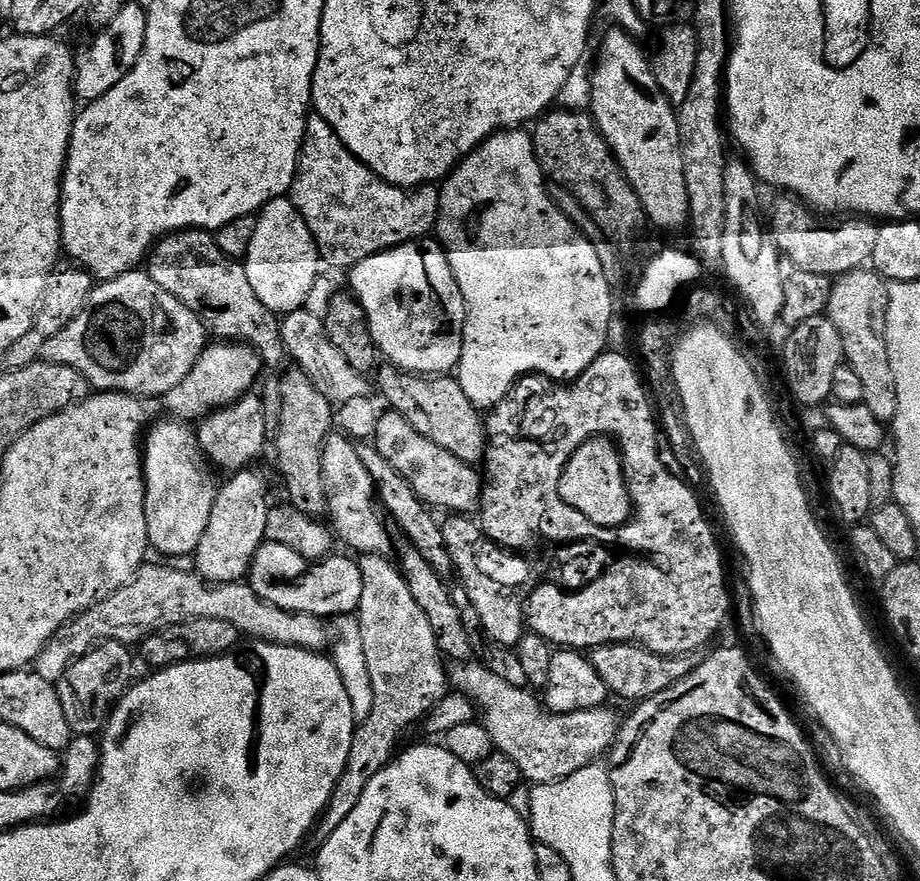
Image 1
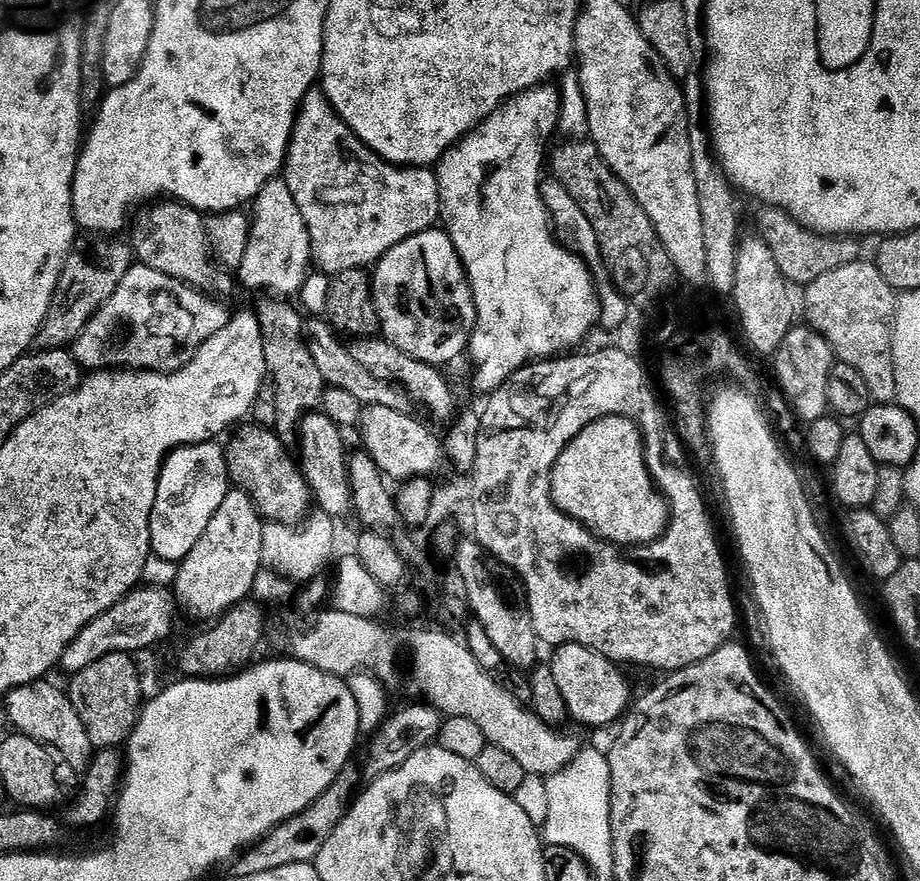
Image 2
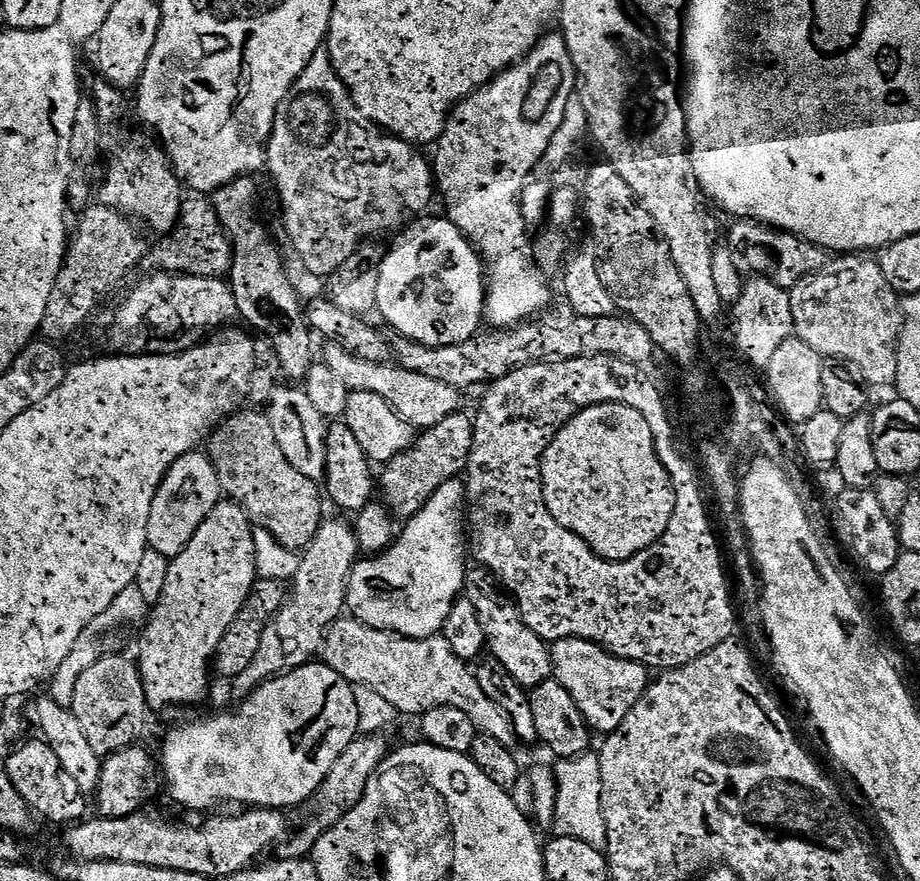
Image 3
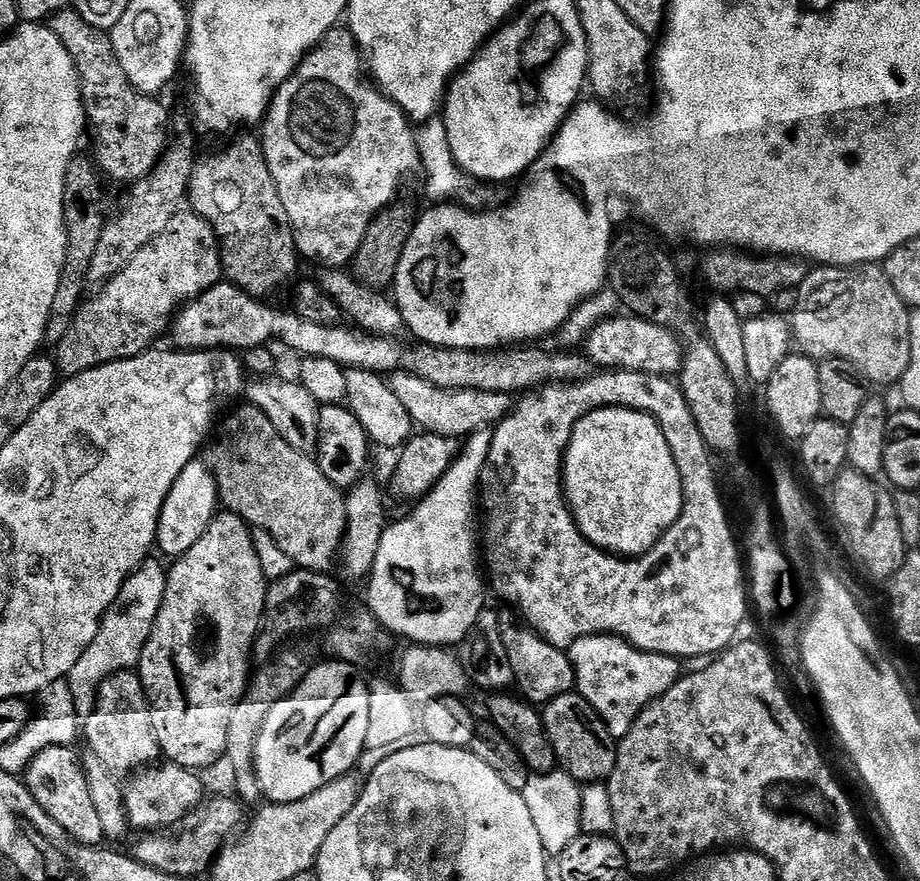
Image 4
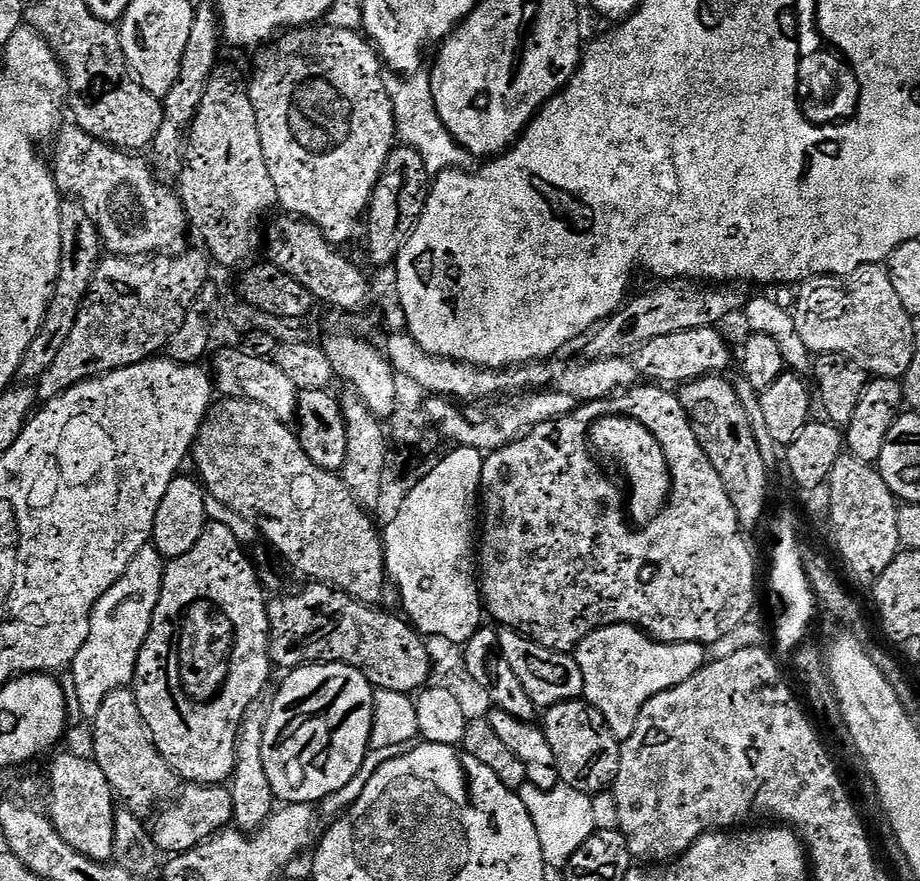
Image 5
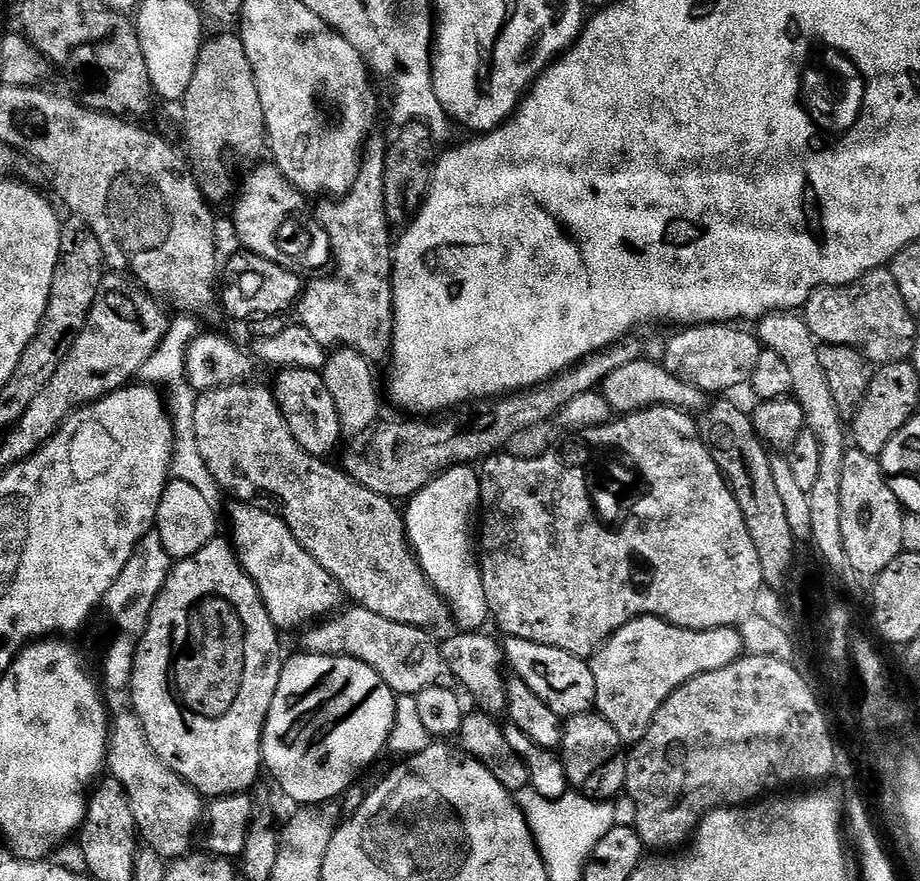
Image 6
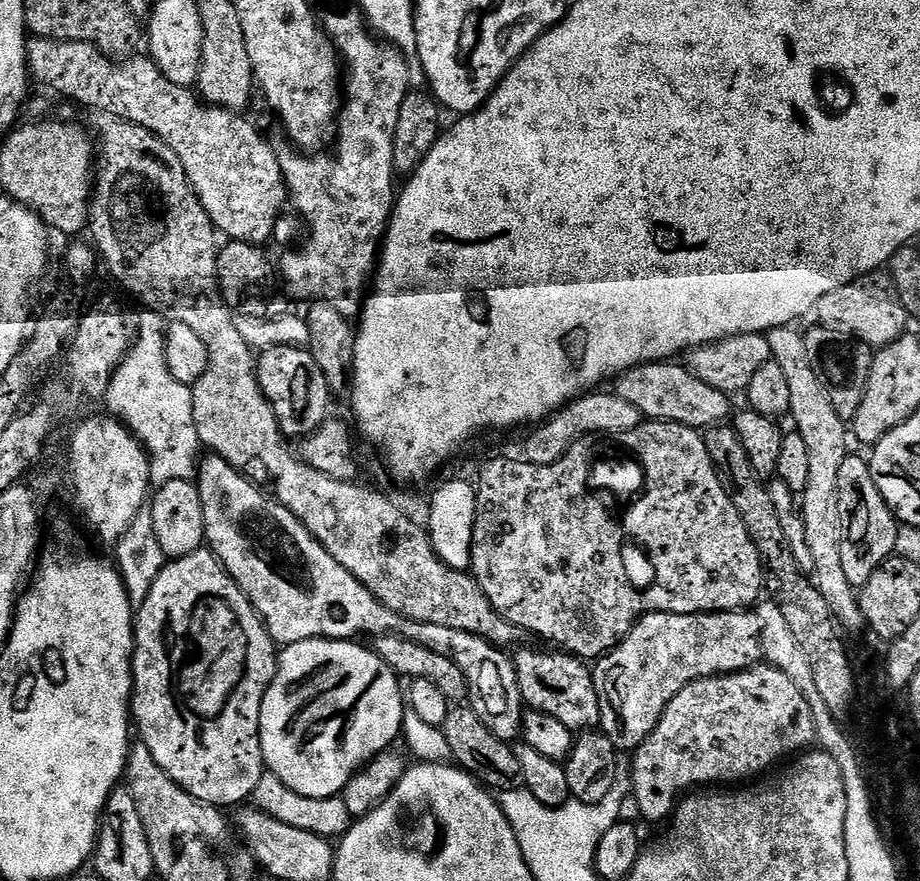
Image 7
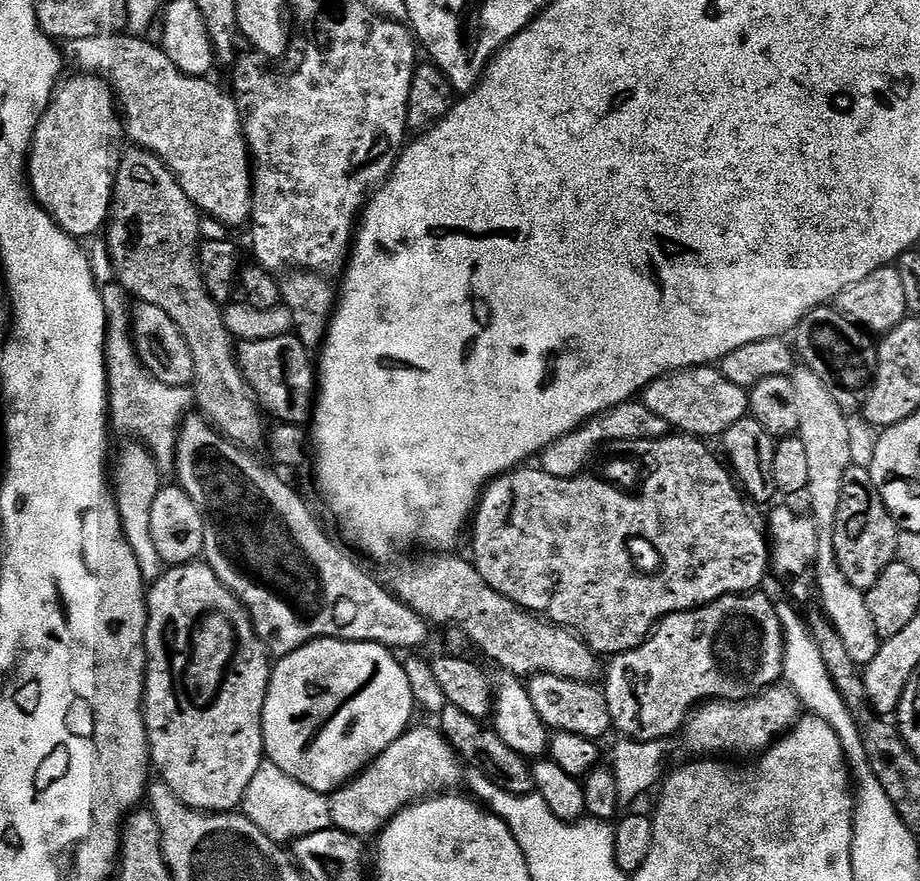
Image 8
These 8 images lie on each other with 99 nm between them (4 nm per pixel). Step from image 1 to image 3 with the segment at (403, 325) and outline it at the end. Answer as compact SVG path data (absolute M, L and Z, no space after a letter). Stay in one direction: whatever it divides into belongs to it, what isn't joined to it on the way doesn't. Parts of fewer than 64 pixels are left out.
M422 223L409 227L399 237L401 240L392 249L387 249L378 280L376 307L379 315L384 315L385 322L393 328L393 333L405 336L426 348L461 344L481 331L480 320L482 324L486 316L486 265L480 259L480 253L464 236L436 236L434 225Z

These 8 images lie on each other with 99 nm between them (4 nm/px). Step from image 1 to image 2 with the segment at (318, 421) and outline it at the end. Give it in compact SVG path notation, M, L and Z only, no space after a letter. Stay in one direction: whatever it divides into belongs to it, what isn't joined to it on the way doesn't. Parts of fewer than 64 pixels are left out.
M264 298L260 305L254 308L260 329L262 330L262 346L266 354L266 366L270 384L276 387L276 424L274 431L285 445L297 443L300 423L309 412L315 412L321 407L324 399L326 383L318 365L314 362L306 339L306 320L300 317L301 309L290 304L284 298Z

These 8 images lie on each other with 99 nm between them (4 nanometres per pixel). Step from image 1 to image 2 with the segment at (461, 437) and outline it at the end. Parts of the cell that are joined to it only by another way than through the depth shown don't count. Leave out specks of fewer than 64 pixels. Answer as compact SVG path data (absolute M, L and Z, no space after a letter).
M379 335L362 336L353 339L350 344L350 353L354 362L363 366L374 379L383 382L385 385L401 384L408 391L412 400L417 400L430 415L436 420L451 421L457 415L456 396L448 385L448 380L443 376L441 369L435 364L427 364L394 346L390 341L381 338Z

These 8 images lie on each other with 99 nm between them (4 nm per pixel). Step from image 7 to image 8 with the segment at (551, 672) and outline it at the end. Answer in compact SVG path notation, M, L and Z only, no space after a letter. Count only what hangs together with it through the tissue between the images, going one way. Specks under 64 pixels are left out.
M542 674L531 677L526 687L530 694L530 702L534 702L538 718L542 718L548 729L578 734L582 738L590 738L597 742L603 741L603 736L613 731L610 706L603 691L595 683Z

